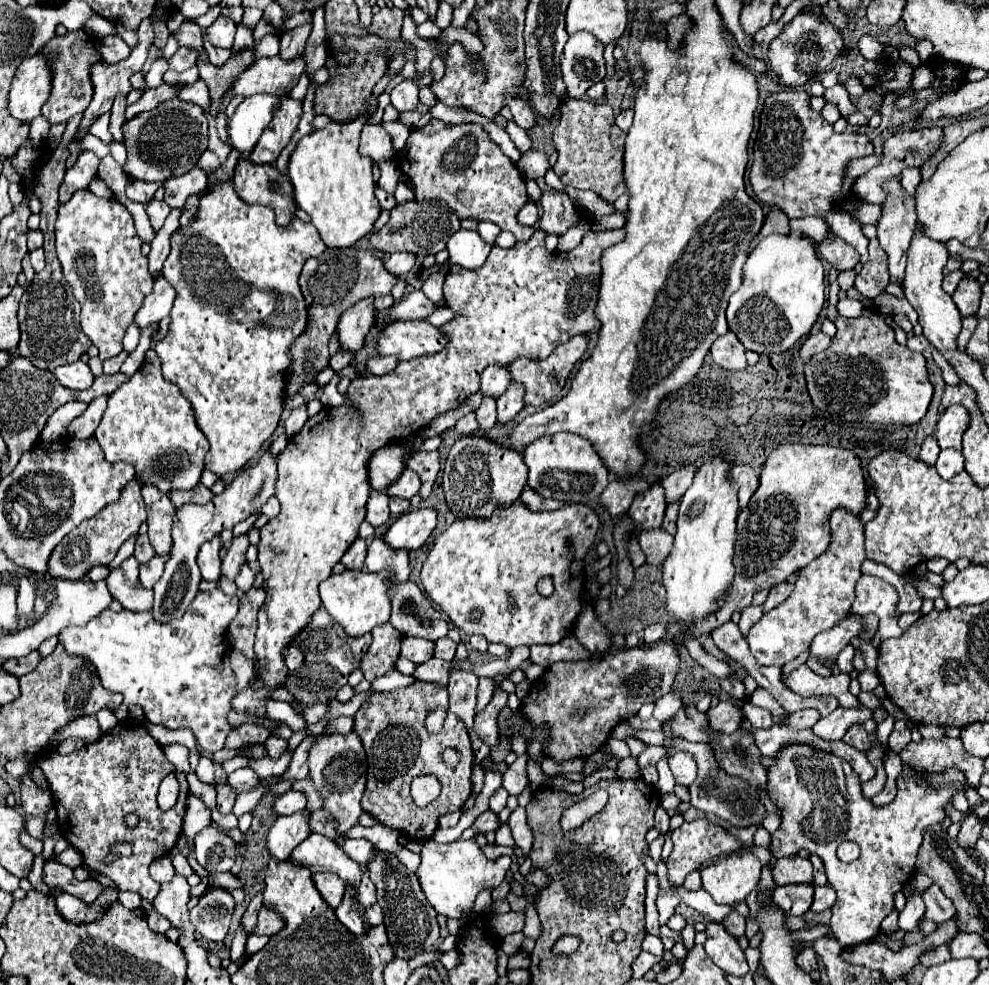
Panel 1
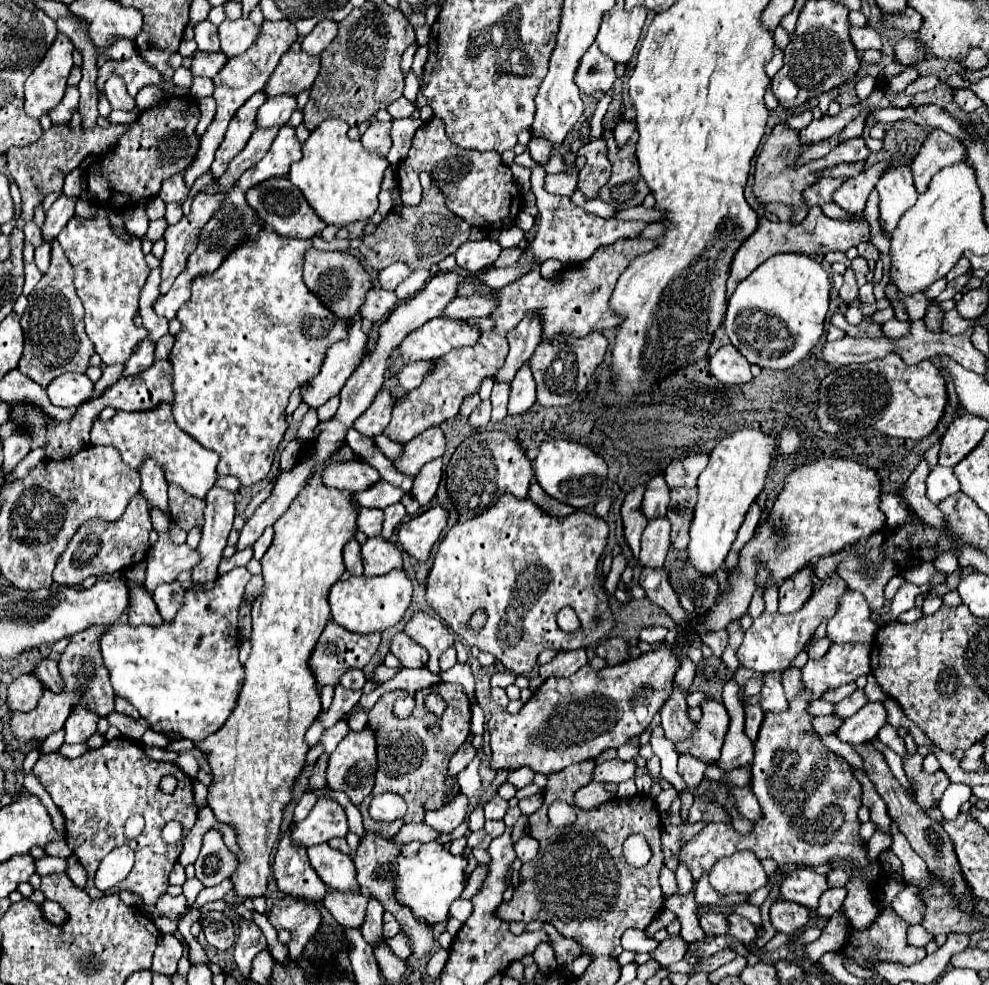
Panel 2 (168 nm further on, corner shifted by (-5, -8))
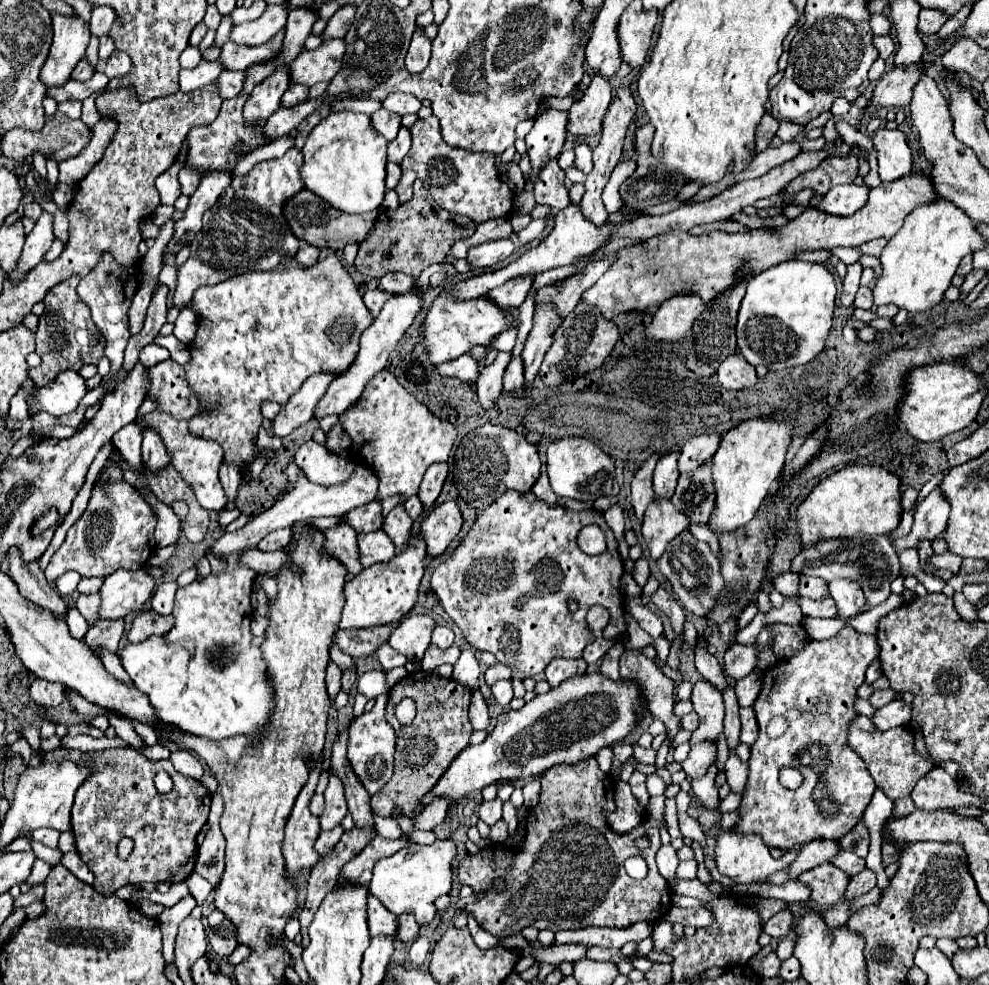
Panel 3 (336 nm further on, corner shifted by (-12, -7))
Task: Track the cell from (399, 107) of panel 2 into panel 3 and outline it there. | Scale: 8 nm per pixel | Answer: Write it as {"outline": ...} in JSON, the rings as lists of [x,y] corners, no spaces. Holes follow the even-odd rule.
{"outline":[[[390,93],[384,101],[382,107],[390,113],[396,115],[406,115],[406,113],[418,113],[422,103],[414,95],[404,95],[404,93]]]}

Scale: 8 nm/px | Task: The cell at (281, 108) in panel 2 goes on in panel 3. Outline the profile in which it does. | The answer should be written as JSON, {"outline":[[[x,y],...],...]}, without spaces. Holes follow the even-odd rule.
{"outline":[[[292,83],[288,87],[288,91],[282,95],[282,107],[294,107],[294,105],[306,101],[306,97],[308,97],[308,87]]]}

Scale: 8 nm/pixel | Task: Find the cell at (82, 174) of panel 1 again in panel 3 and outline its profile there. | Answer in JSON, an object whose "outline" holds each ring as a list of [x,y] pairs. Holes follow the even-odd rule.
{"outline":[[[44,211],[40,215],[40,219],[36,221],[32,233],[26,237],[18,269],[12,275],[8,275],[8,277],[14,283],[18,283],[24,273],[28,273],[34,265],[38,265],[42,261],[42,255],[50,249],[50,245],[52,245],[54,239],[56,239],[54,237],[54,217],[52,217],[52,213]]]}

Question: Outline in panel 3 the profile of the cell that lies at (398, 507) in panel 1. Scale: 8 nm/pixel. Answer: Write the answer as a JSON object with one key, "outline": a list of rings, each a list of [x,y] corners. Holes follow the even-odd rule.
{"outline":[[[398,505],[394,507],[386,519],[384,519],[384,527],[386,535],[392,539],[392,543],[396,547],[402,547],[406,541],[408,541],[408,535],[410,535],[410,529],[412,529],[412,519],[410,515],[404,511],[404,505]]]}

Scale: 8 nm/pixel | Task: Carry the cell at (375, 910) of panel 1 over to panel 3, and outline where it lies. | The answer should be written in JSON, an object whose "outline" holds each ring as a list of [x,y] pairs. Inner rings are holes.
{"outline":[[[402,913],[398,917],[398,925],[396,925],[396,937],[402,943],[410,943],[420,931],[420,925],[416,923],[414,913]]]}

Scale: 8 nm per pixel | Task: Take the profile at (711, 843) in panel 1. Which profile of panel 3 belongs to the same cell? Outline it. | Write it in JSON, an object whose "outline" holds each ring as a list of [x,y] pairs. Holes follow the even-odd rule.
{"outline":[[[844,627],[836,637],[826,641],[812,641],[806,649],[798,651],[794,657],[786,661],[778,661],[772,669],[764,673],[764,687],[754,703],[756,719],[760,725],[760,737],[752,745],[752,755],[748,761],[750,775],[748,787],[742,795],[742,803],[738,807],[740,821],[732,827],[738,833],[756,833],[764,839],[768,847],[776,847],[782,851],[792,851],[792,847],[808,845],[816,839],[842,839],[850,833],[856,823],[862,821],[864,809],[868,807],[872,793],[876,789],[874,779],[870,777],[866,763],[858,757],[850,745],[846,745],[846,721],[854,717],[854,699],[856,689],[864,683],[864,673],[868,665],[878,657],[878,641],[876,635],[858,633],[854,627]],[[772,717],[786,717],[788,729],[784,735],[772,739],[766,733],[766,727]],[[784,767],[798,769],[804,777],[798,789],[786,789],[778,781],[778,773]]]}

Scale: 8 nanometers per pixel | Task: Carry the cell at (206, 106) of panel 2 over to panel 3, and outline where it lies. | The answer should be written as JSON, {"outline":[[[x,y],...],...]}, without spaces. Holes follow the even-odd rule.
{"outline":[[[184,142],[182,149],[180,149],[180,155],[178,155],[178,159],[176,159],[176,163],[174,163],[166,173],[162,173],[162,177],[158,177],[158,181],[156,181],[156,187],[158,187],[158,191],[160,191],[162,203],[174,205],[174,201],[182,195],[180,183],[178,183],[178,171],[180,171],[184,167],[184,163],[186,163],[186,149],[188,149],[188,146],[187,143]]]}

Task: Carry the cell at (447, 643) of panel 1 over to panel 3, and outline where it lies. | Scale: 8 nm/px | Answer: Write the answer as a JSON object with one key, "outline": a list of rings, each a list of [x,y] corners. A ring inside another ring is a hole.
{"outline":[[[430,645],[430,649],[426,649],[426,657],[420,661],[420,667],[424,673],[432,673],[438,665],[442,663],[456,663],[460,657],[460,649],[456,645],[448,647],[448,649],[438,649],[436,645]]]}

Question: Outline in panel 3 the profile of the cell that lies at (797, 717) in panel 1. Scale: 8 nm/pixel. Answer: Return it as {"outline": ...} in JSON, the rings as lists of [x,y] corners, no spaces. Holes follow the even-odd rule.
{"outline":[[[856,715],[850,725],[848,725],[848,745],[866,761],[870,775],[874,777],[876,785],[884,789],[884,793],[896,801],[902,797],[908,797],[910,791],[914,789],[916,781],[920,777],[924,777],[932,765],[928,761],[924,761],[916,749],[914,749],[914,733],[910,727],[894,727],[890,731],[878,733],[872,727],[872,721],[864,715]]]}

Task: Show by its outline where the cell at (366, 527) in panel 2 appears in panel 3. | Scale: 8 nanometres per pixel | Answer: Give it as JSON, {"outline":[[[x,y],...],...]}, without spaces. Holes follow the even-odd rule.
{"outline":[[[372,501],[370,505],[364,505],[360,509],[352,509],[346,515],[346,521],[352,525],[356,533],[370,533],[382,529],[382,505],[380,501]]]}

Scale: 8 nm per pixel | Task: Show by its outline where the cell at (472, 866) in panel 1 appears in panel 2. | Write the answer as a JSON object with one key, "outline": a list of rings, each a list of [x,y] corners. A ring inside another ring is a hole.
{"outline":[[[439,840],[427,842],[419,848],[415,856],[397,856],[393,896],[401,906],[409,906],[415,918],[423,918],[427,924],[439,924],[449,918],[449,906],[463,892],[467,860],[463,856],[453,856]]]}

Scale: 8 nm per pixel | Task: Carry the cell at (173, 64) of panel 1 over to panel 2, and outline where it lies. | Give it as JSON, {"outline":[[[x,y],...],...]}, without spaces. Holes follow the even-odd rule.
{"outline":[[[197,50],[193,54],[193,64],[191,64],[191,72],[193,76],[215,76],[225,64],[227,64],[227,56],[223,52],[215,52],[215,54],[207,54]]]}

